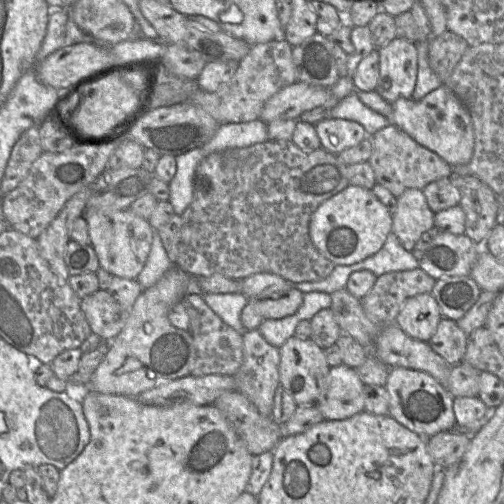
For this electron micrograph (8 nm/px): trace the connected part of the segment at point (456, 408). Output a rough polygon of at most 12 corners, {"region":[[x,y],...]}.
{"region":[[478,396],[454,398],[456,427],[474,435],[491,412]]}

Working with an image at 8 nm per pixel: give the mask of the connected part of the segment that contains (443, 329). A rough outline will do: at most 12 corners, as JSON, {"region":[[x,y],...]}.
{"region":[[443,317],[428,344],[448,364],[463,360],[468,335]]}

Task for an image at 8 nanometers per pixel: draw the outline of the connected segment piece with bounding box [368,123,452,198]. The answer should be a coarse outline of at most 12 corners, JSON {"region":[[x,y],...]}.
{"region":[[392,123],[370,137],[376,183],[396,198],[450,164]]}

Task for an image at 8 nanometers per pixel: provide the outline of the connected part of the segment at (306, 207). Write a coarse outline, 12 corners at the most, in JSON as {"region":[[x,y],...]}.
{"region":[[320,147],[206,156],[175,265],[293,283],[336,266],[313,244],[350,182]]}

